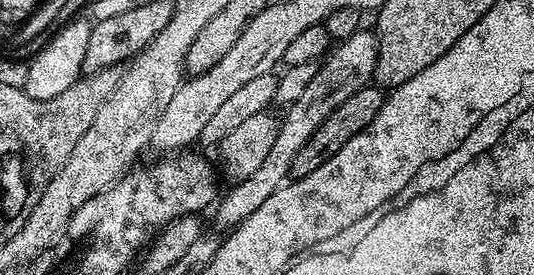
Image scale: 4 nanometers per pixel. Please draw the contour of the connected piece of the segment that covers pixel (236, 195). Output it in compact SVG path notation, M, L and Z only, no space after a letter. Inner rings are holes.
M361 28L347 40L339 41L328 53L326 59L319 65L314 79L307 85L305 91L293 104L286 109L286 116L279 123L276 141L262 162L260 168L252 176L237 181L227 193L219 199L215 207L214 218L218 227L224 232L229 231L274 194L290 175L292 161L300 149L319 130L320 124L328 118L350 96L369 85L374 78L375 64L378 59L377 35L370 29Z

